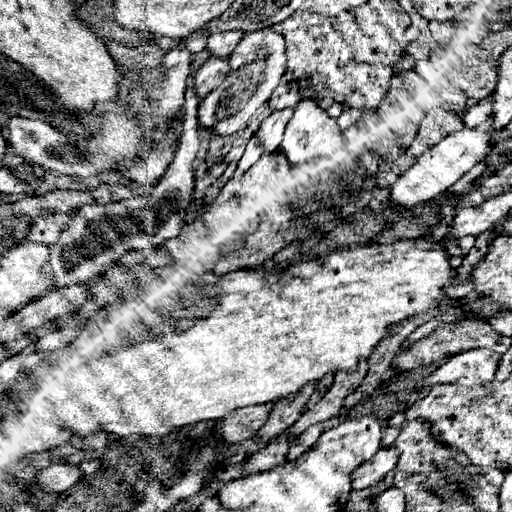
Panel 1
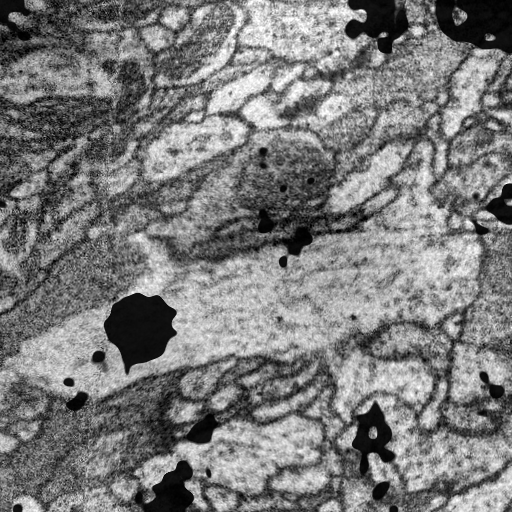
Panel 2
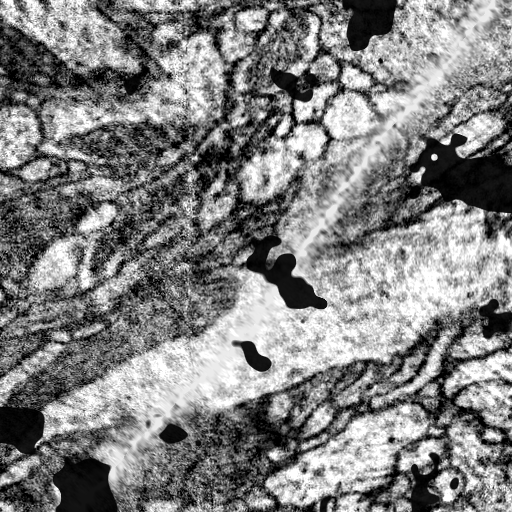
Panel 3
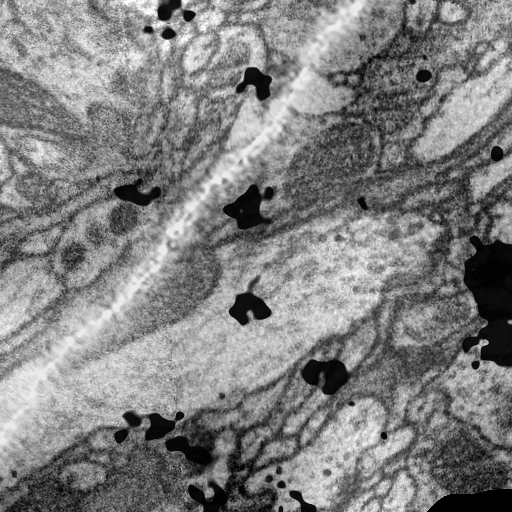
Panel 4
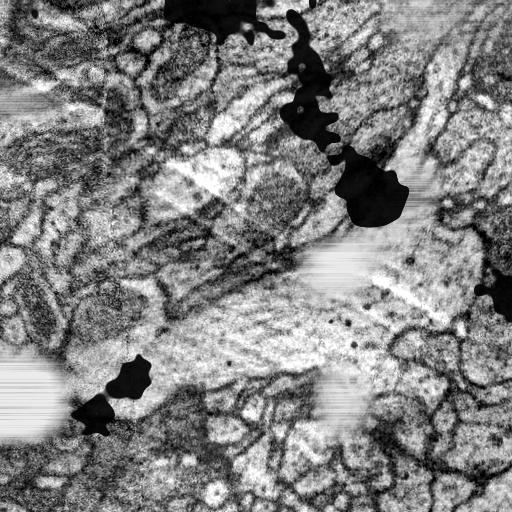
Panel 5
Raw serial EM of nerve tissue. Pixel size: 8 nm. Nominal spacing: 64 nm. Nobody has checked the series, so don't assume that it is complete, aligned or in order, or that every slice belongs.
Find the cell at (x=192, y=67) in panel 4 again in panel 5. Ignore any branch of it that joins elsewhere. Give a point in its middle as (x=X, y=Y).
(x=131, y=63)

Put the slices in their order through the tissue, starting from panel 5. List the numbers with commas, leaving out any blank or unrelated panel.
5, 2, 3, 1, 4

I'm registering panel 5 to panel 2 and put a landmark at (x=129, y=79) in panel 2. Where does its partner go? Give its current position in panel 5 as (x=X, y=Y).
(x=118, y=105)

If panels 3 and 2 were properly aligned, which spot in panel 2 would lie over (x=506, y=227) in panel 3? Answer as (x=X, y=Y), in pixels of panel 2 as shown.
(x=433, y=246)

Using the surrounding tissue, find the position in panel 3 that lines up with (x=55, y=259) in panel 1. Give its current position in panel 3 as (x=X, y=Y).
(x=89, y=248)

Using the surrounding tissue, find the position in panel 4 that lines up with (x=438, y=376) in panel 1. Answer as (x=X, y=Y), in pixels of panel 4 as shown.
(x=451, y=350)

